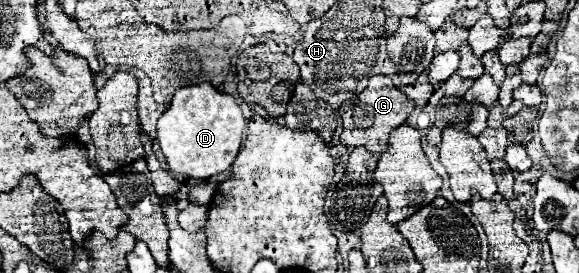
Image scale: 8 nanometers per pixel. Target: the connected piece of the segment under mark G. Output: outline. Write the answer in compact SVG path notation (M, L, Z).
M372 76L368 80L368 86L364 92L356 94L350 98L350 108L340 108L340 116L342 116L342 134L340 134L340 142L344 146L364 146L366 150L374 152L374 154L382 154L388 150L388 138L390 132L402 124L406 124L406 118L412 114L412 110L416 108L416 104L412 100L406 98L406 94L402 94L392 78L388 76Z

